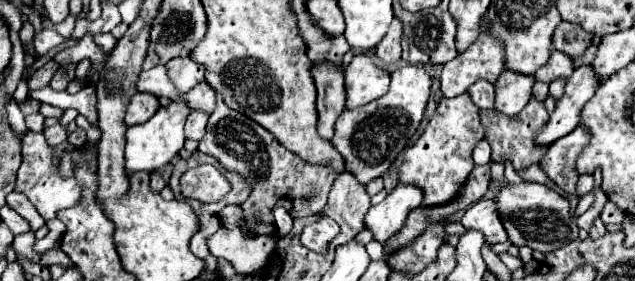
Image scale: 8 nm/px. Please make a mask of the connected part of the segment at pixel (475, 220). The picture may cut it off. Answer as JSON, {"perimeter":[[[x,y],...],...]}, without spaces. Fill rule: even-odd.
{"perimeter":[[[482,199],[476,205],[472,205],[470,209],[466,209],[460,223],[464,225],[464,229],[482,231],[484,243],[488,243],[488,245],[504,243],[508,239],[502,223],[500,223],[500,217],[496,217],[496,203],[492,203],[492,199]]]}

